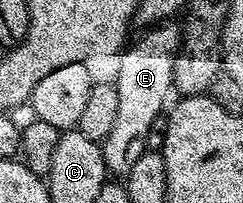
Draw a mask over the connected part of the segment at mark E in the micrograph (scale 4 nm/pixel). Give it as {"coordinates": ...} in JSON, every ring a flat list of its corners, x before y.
{"coordinates":[[163,21,143,31,146,32,142,39,136,40,134,47,133,43,127,46,117,60,116,86,120,93,120,105,116,108,112,133,101,140,106,170,114,177,125,177,132,165,136,165,137,159,146,152,149,130,152,129,152,123,163,114,167,106,166,98,172,95,174,86,174,58,182,45,181,26,174,21]]}

